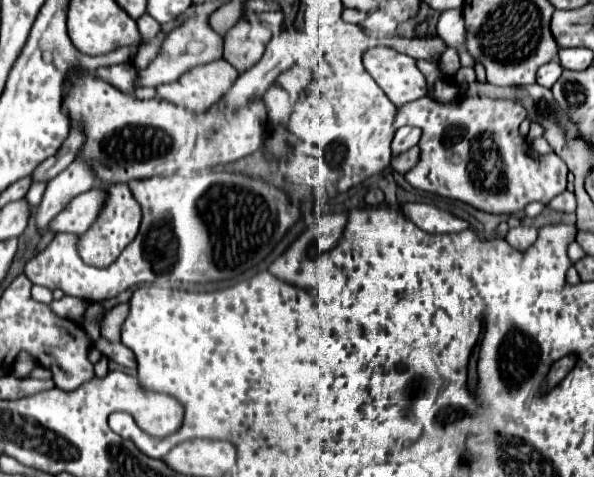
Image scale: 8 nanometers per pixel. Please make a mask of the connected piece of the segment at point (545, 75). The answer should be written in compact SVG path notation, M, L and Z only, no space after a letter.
M551 61L547 65L543 65L539 71L537 71L537 83L551 89L555 85L555 81L561 77L561 65L557 61Z

